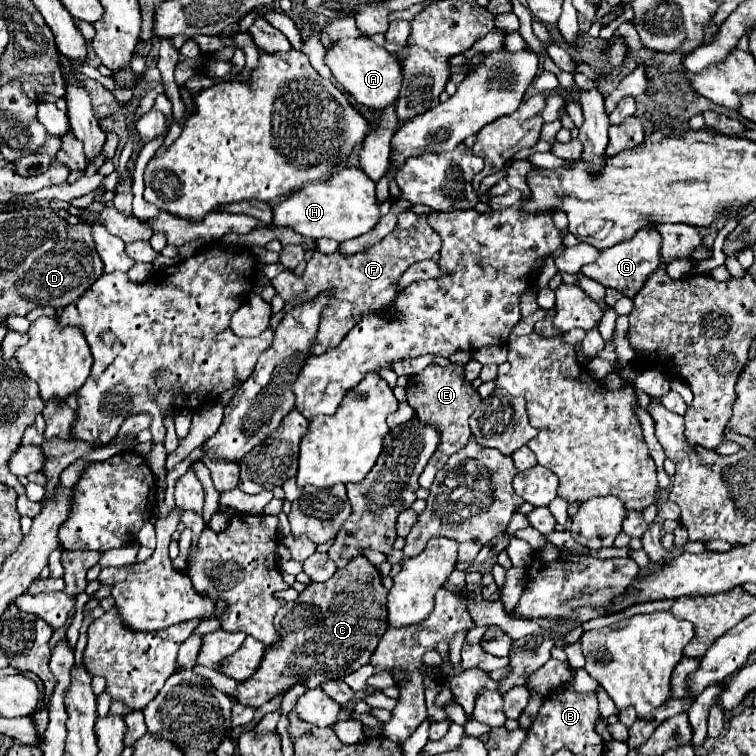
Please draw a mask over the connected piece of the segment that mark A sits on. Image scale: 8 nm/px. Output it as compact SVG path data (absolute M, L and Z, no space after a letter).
M344 38L326 50L326 66L332 70L336 82L358 102L368 108L384 110L388 104L396 102L400 92L400 62L386 52L382 46L374 44L370 38Z

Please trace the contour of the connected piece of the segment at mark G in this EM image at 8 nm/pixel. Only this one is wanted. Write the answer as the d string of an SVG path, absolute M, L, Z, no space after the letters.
M644 226L640 228L640 232L636 232L636 236L632 240L626 240L624 244L616 244L616 248L608 248L608 250L600 250L600 256L594 264L582 266L580 272L592 280L596 280L598 284L606 286L606 288L614 288L618 292L622 292L628 298L634 298L638 294L638 290L644 286L646 278L658 268L660 264L660 234L656 230L656 226Z

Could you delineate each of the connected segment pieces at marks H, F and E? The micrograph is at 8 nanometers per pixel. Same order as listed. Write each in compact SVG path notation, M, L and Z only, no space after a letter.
M344 168L328 180L306 184L292 192L286 200L272 206L270 228L292 228L300 236L350 240L372 230L378 222L378 204L374 182L360 168Z
M408 210L398 216L396 230L382 238L378 244L352 256L344 256L340 252L314 252L300 278L294 276L291 270L282 270L276 278L270 280L270 284L285 303L295 300L299 305L327 289L334 295L334 302L330 302L320 314L318 334L310 348L310 354L320 354L330 346L340 344L346 332L350 332L350 328L354 328L364 314L382 314L386 308L390 310L398 296L398 280L402 272L414 262L432 258L436 252L440 252L440 236L428 226L426 214L414 214Z
M430 364L422 372L408 378L406 400L416 410L416 416L420 420L428 420L428 424L436 424L436 428L440 430L440 444L438 444L436 456L432 456L432 460L426 464L426 468L420 476L420 486L430 488L430 484L432 484L436 472L442 468L444 460L448 460L448 456L452 456L454 452L464 448L464 444L468 442L468 438L470 438L468 418L480 404L480 396L472 388L472 384L468 384L464 380L464 366L460 366L460 364L448 364L448 366Z

